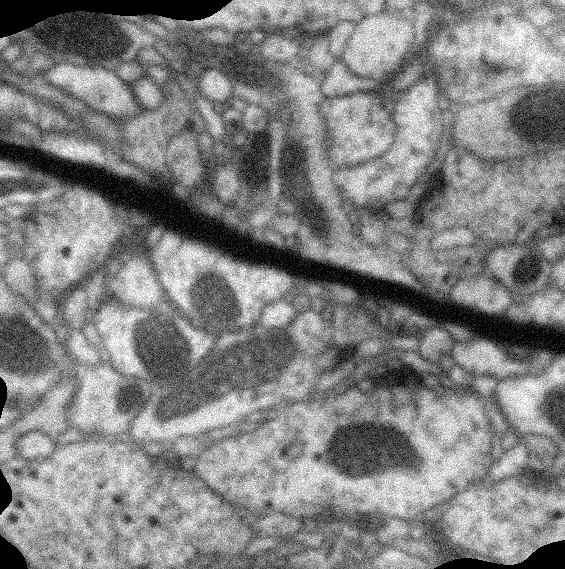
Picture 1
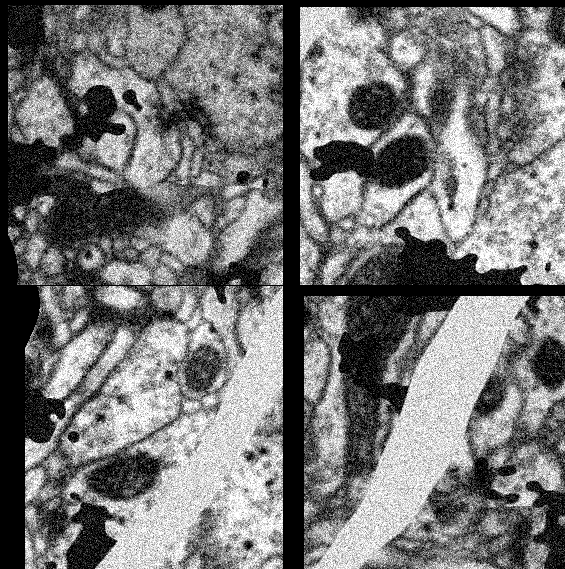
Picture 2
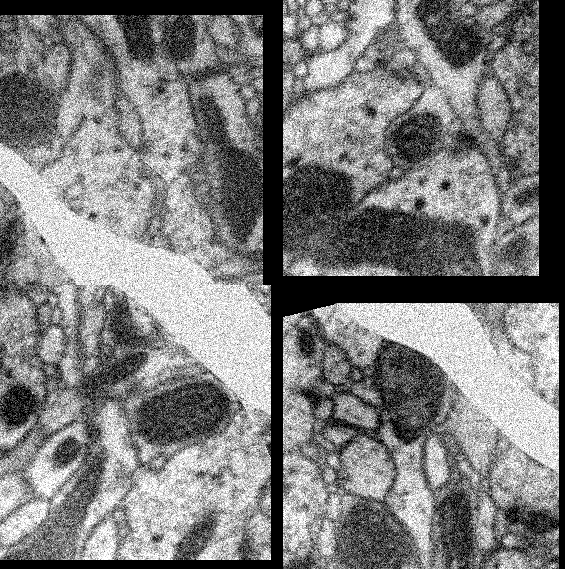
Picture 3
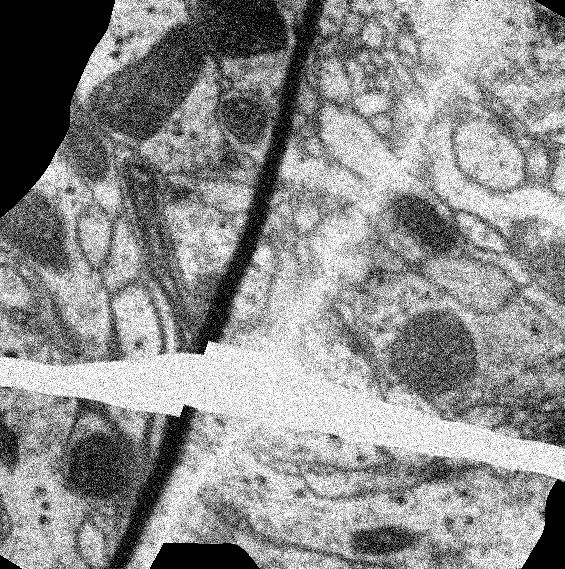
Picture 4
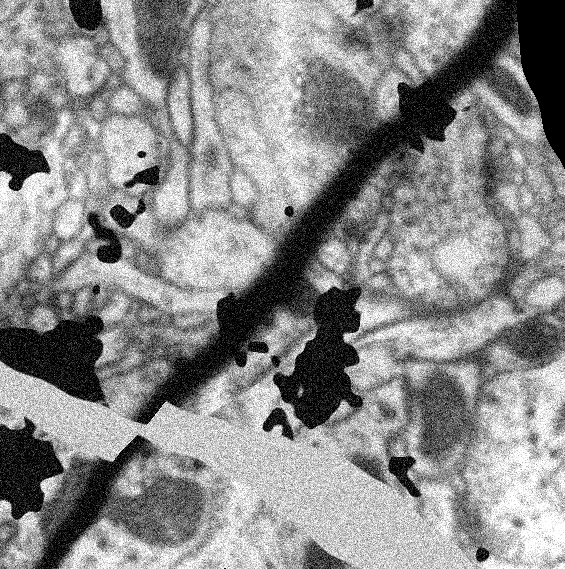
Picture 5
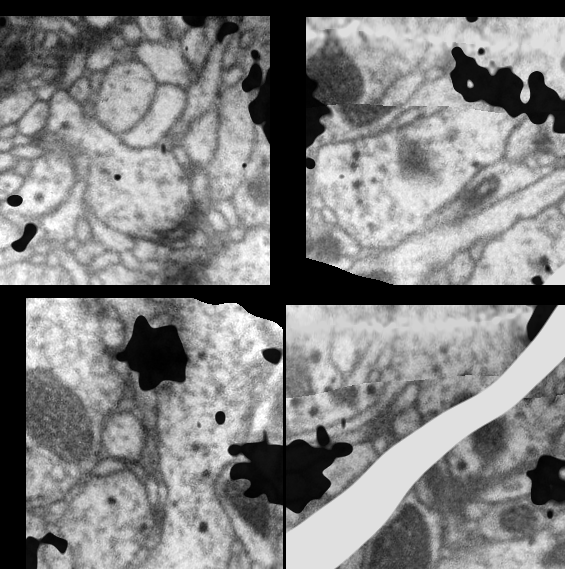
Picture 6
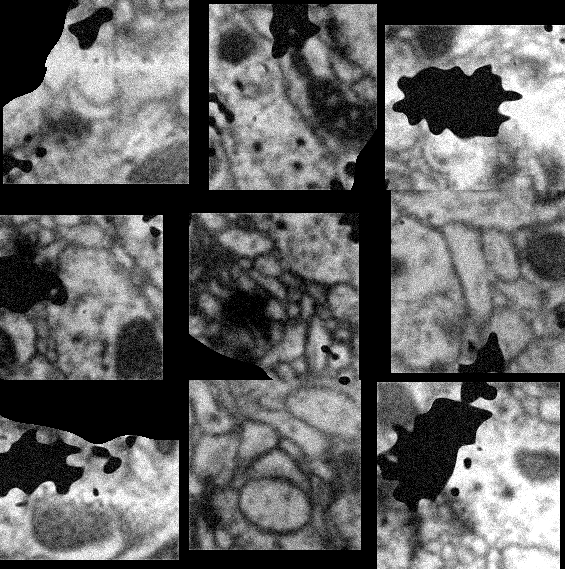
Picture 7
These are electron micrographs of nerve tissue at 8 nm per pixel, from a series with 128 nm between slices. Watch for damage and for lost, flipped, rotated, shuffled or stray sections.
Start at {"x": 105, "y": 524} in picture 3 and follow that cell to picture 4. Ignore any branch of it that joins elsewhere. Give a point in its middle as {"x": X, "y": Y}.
{"x": 8, "y": 288}

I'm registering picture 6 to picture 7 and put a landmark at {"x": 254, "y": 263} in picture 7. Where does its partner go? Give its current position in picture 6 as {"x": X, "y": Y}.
{"x": 38, "y": 100}

